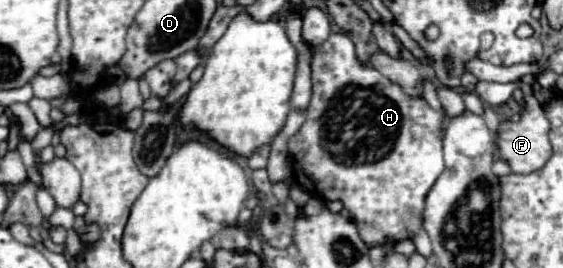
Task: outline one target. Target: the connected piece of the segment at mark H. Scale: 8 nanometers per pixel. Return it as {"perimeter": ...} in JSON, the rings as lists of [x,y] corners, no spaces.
{"perimeter":[[[343,31],[331,33],[327,37],[327,41],[323,45],[319,45],[319,49],[315,51],[311,69],[313,69],[313,97],[311,97],[311,105],[307,109],[307,121],[303,123],[299,133],[295,133],[295,137],[291,137],[291,141],[289,141],[289,157],[291,157],[291,163],[293,163],[293,173],[295,173],[297,183],[313,197],[319,197],[319,199],[325,199],[325,201],[335,201],[335,199],[343,201],[343,205],[345,205],[345,209],[349,209],[349,213],[353,217],[353,223],[357,225],[363,241],[367,241],[369,247],[375,245],[375,243],[385,243],[385,241],[413,239],[415,233],[421,229],[421,223],[423,223],[425,197],[431,191],[431,187],[435,185],[435,181],[439,179],[439,175],[445,171],[443,143],[441,143],[441,137],[443,137],[443,117],[437,111],[433,111],[423,97],[407,95],[401,85],[391,83],[385,75],[381,75],[373,67],[361,63],[359,57],[357,57],[357,51],[355,51],[355,43]]]}

